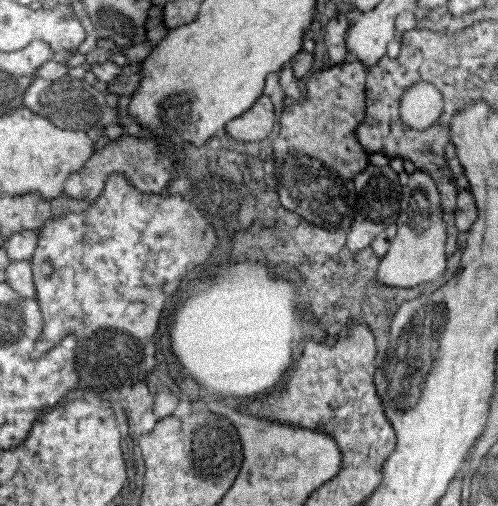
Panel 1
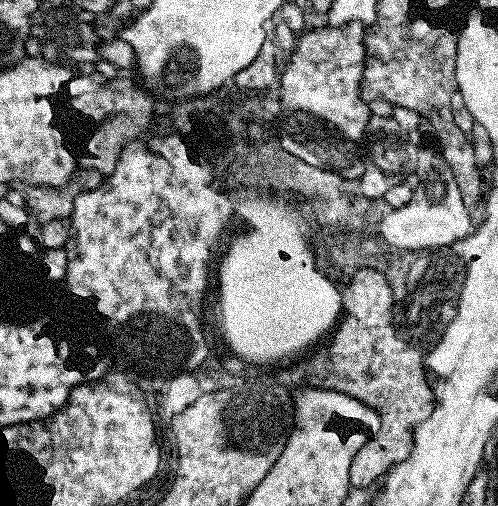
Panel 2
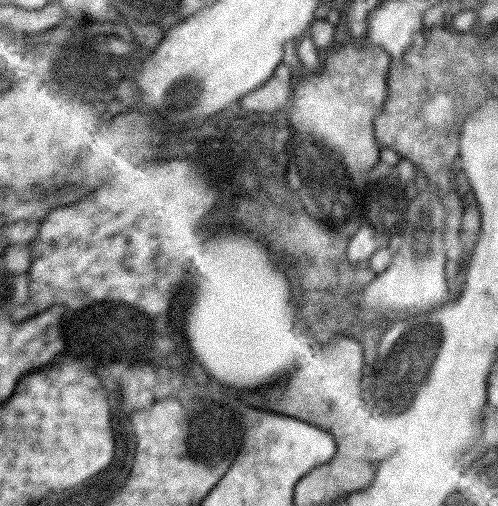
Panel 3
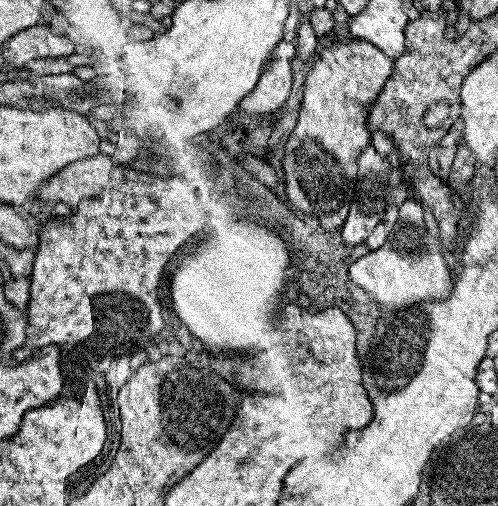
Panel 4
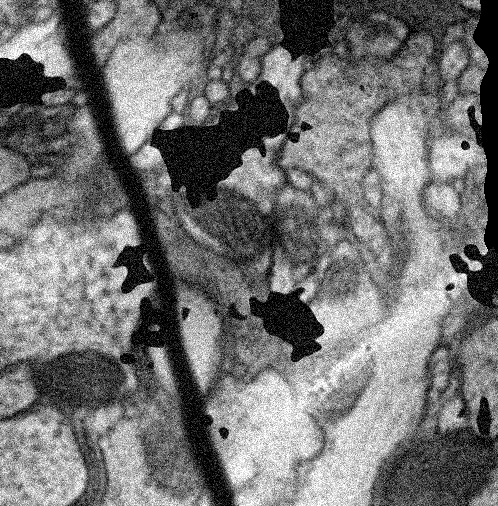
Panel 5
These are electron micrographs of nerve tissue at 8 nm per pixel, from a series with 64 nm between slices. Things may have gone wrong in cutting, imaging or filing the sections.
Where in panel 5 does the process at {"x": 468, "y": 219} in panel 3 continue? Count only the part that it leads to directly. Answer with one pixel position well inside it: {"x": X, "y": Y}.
{"x": 391, "y": 215}

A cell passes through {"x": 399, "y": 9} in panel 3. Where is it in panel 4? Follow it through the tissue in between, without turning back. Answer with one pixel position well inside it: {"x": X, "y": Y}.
{"x": 382, "y": 27}

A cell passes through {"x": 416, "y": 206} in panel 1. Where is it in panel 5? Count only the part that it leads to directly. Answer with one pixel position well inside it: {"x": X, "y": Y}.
{"x": 345, "y": 308}

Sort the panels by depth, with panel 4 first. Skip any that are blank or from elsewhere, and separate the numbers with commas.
4, 5, 2, 3, 1

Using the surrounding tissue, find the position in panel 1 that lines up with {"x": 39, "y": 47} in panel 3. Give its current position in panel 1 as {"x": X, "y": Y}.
{"x": 25, "y": 87}

